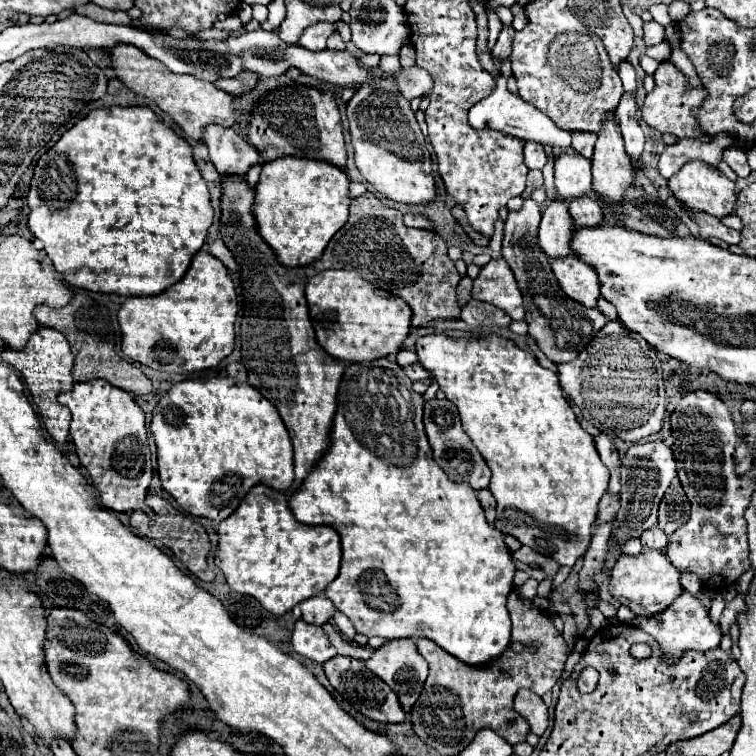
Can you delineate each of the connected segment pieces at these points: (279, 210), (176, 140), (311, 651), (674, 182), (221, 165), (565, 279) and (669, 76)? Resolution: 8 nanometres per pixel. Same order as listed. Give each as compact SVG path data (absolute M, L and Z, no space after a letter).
M280 157L278 161L270 161L262 165L252 213L256 217L258 235L262 235L262 239L266 239L266 243L272 247L280 265L306 267L306 265L312 265L316 259L320 259L328 241L348 221L348 205L350 205L348 185L350 185L350 179L346 173L342 173L342 169L334 169L332 165L322 165L322 161L306 161L300 157Z
M148 107L94 109L80 119L40 157L28 205L28 227L34 237L44 241L44 251L66 283L86 291L126 297L156 295L180 281L192 257L206 243L214 219L210 193L192 159L192 147L162 125Z
M302 619L296 621L294 633L292 633L292 647L296 653L300 653L306 659L312 659L316 663L324 663L332 657L336 657L334 645L328 641L326 633L318 625L310 625Z
M690 161L686 163L676 175L668 179L668 189L670 193L678 199L682 211L688 213L708 213L716 219L728 217L734 213L734 203L736 203L736 193L734 193L734 183L718 169L702 163L702 161Z
M208 125L204 143L210 149L210 159L220 173L220 177L240 175L246 177L252 165L262 165L262 155L250 145L236 129L226 129L222 125Z
M568 255L564 259L552 261L552 273L570 299L578 301L584 307L596 307L600 299L600 289L598 275L590 265L578 261L578 257L574 255Z
M672 61L660 63L660 67L654 73L654 81L656 81L656 87L652 93L646 95L644 105L640 109L644 123L658 129L660 133L672 133L678 139L700 139L700 137L708 135L702 131L698 117L696 117L698 109L702 107L702 101L706 99L706 87L688 85L686 75L682 71L678 71Z

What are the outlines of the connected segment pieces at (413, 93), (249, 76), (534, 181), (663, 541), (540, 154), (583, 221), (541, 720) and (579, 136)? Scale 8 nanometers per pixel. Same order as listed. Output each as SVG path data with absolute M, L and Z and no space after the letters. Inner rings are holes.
M418 65L410 69L402 67L400 73L394 73L394 81L398 85L398 93L402 93L408 101L412 101L414 97L426 97L434 87L430 73L426 73L426 69Z
M240 73L234 79L218 79L214 85L218 89L222 89L222 91L226 91L226 93L236 97L236 95L242 95L246 91L252 91L256 87L256 83L258 83L258 75L254 75L254 73Z
M530 171L530 173L528 173L528 185L526 185L526 191L522 193L522 199L528 199L530 193L532 193L534 189L542 187L542 185L544 185L544 181L542 181L542 171Z
M658 527L654 529L648 529L644 535L642 535L642 549L656 549L656 551L664 551L666 545L668 545L668 537L666 533L662 533Z
M526 141L524 145L524 163L528 169L542 169L546 165L546 153L540 143Z
M576 197L570 201L568 211L574 219L576 227L592 227L592 225L600 225L604 219L602 207L596 199L592 197Z
M520 689L516 699L514 699L514 709L522 713L522 717L530 723L530 731L536 733L538 737L546 731L548 727L548 709L544 701L530 689Z
M572 133L572 147L580 155L584 155L586 159L592 159L594 143L596 143L596 135L594 133Z

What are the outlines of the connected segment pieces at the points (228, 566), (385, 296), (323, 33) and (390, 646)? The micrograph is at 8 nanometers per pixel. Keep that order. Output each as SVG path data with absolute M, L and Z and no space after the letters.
M256 485L250 489L242 505L218 525L218 549L214 563L224 573L230 589L258 599L260 605L272 615L284 615L304 599L324 593L324 587L334 581L340 565L340 541L338 533L334 533L334 529L328 525L310 527L296 521L290 507L286 505L284 493L278 493L266 485Z
M330 269L316 273L308 279L306 293L316 341L334 359L362 363L394 355L410 333L410 307L400 297L376 289L354 271Z
M318 23L318 25L310 25L310 29L306 29L306 33L300 37L298 45L310 49L310 51L322 51L326 47L326 39L336 31L336 27L332 23Z
M398 639L398 641L388 641L386 645L382 645L380 649L376 649L370 657L370 661L366 661L366 667L376 673L396 695L398 701L404 709L404 713L410 713L410 709L414 707L414 703L418 701L418 695L424 687L426 675L428 675L428 665L424 661L422 655L418 655L418 649L414 645L412 639Z

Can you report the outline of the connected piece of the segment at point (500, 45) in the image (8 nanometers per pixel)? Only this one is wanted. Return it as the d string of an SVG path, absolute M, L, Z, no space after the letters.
M504 27L492 49L492 57L498 61L506 61L512 53L512 39L514 39L514 27Z

